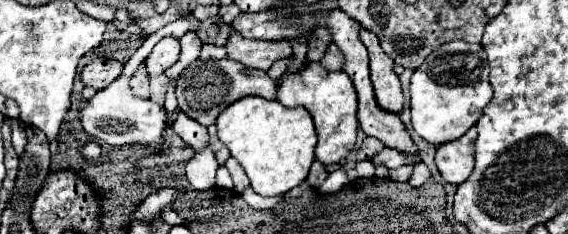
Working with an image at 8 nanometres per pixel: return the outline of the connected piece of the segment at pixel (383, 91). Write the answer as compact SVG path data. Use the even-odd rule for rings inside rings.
M361 30L359 34L371 58L371 82L375 90L375 100L381 110L399 114L403 110L403 92L401 92L399 78L393 72L395 62L381 50L379 40L373 32Z

